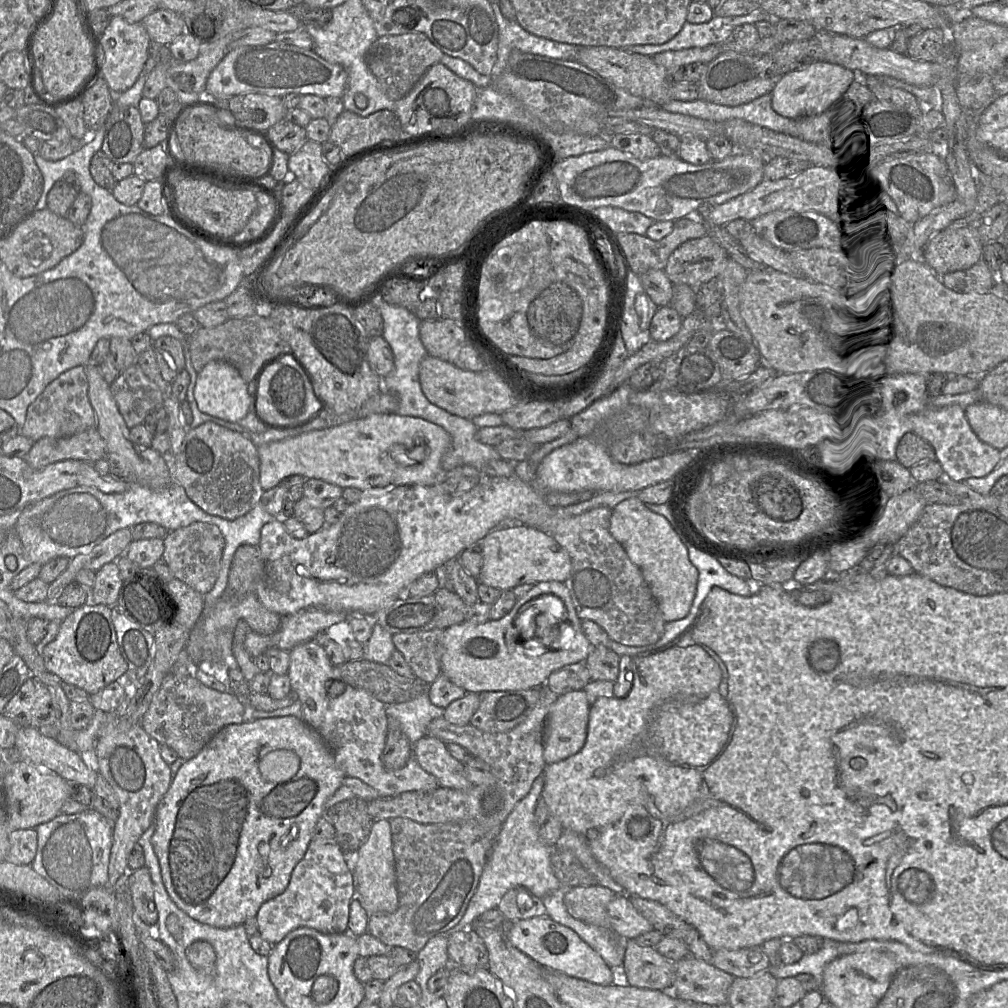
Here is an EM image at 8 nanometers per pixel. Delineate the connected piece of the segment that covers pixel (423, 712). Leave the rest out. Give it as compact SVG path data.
M423 693L408 702L386 705L386 713L399 722L412 745L426 735L432 720L443 718L444 709L432 704L427 693Z

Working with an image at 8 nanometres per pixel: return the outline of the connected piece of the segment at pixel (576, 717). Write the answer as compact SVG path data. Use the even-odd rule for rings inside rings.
M584 690L561 695L552 705L544 729L544 760L547 764L567 759L583 748L590 707Z

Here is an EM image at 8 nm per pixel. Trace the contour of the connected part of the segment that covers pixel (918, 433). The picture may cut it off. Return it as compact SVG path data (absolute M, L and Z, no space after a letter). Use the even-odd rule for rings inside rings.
M957 405L931 407L910 415L903 435L921 446L928 446L941 468L941 478L954 482L986 476L1002 459L1001 451L981 442L975 436L964 417L964 409Z

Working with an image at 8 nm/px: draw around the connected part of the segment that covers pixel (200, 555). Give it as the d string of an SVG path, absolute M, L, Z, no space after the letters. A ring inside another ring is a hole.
M195 522L189 526L167 532L163 543L162 560L174 577L200 594L206 595L217 580L225 546L225 540L218 527L210 523Z

